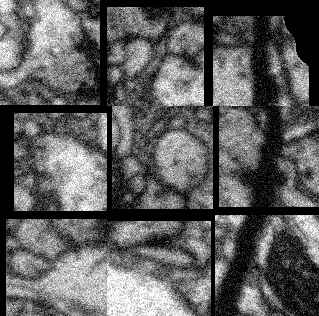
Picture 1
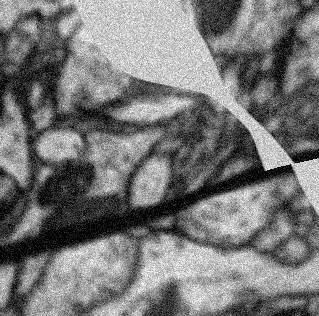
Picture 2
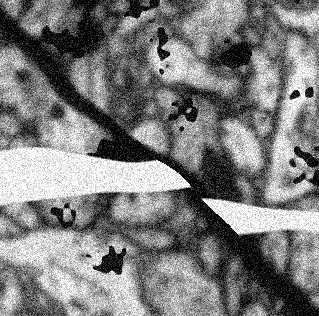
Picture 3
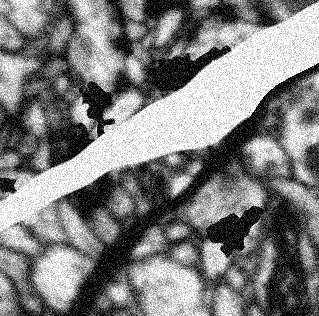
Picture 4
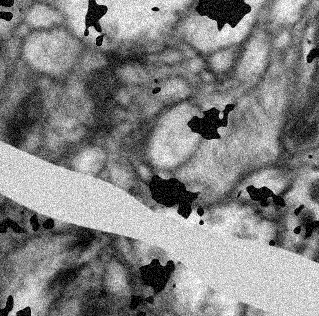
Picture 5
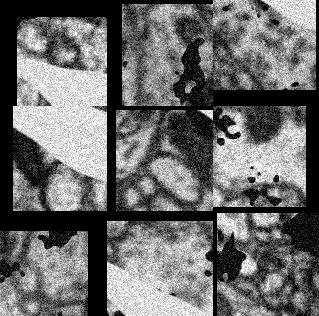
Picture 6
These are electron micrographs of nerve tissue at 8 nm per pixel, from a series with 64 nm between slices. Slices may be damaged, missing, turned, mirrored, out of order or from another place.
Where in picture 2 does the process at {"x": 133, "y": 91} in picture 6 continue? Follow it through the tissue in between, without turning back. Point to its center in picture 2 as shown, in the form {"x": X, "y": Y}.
{"x": 63, "y": 26}

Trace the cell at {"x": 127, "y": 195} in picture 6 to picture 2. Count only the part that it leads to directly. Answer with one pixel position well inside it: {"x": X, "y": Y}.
{"x": 34, "y": 95}

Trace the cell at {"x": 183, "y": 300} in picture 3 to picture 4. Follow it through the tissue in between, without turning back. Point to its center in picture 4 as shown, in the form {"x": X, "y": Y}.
{"x": 169, "y": 291}

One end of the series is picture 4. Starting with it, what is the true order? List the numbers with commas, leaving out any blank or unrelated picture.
4, 5, 1, 3, 2, 6

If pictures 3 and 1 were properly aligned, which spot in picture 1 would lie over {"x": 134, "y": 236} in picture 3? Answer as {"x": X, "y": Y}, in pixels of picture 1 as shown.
{"x": 149, "y": 253}

